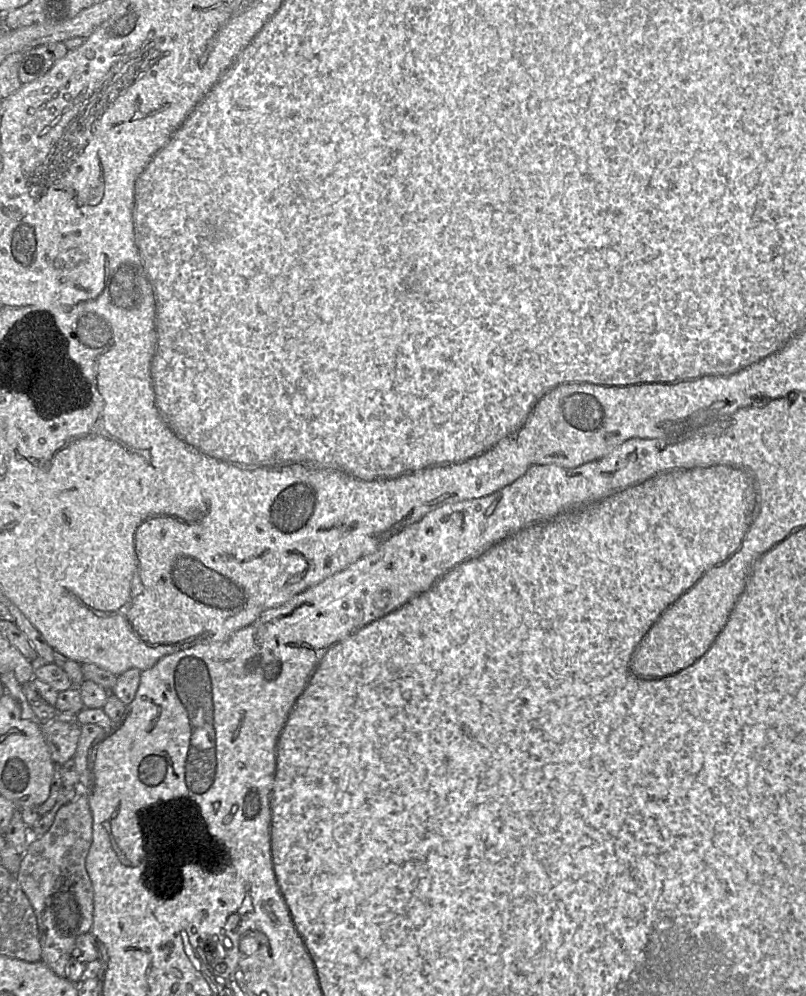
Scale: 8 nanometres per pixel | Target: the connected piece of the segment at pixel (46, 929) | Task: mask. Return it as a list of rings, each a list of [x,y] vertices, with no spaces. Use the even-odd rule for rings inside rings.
[[[84,792],[72,802],[62,806],[49,828],[39,838],[31,838],[22,856],[17,880],[29,899],[37,918],[43,961],[58,977],[66,977],[66,967],[72,960],[71,953],[76,939],[90,933],[93,925],[94,892],[85,861],[92,843],[92,814]]]

